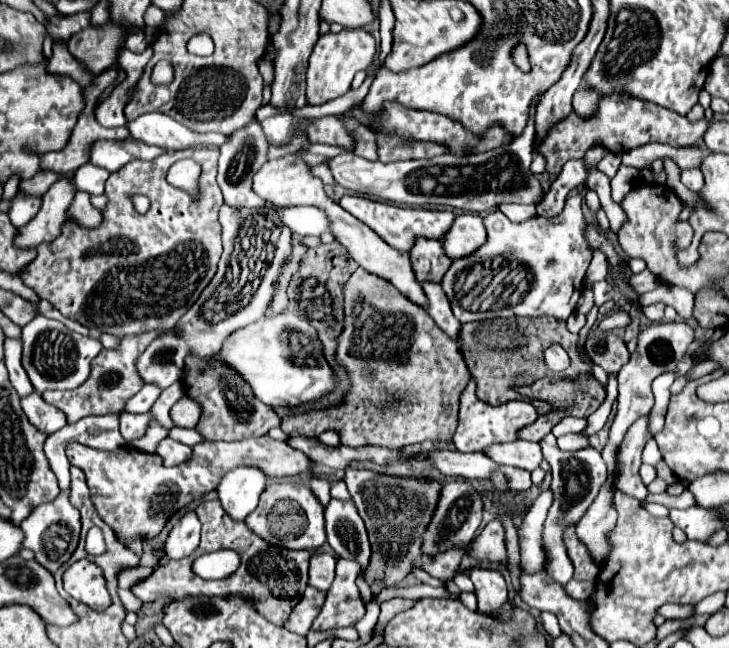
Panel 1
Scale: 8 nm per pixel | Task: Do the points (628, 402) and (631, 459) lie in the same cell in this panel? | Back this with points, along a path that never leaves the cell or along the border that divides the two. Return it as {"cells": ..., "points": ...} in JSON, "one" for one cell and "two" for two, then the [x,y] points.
{"cells":"two","points":[[616,475],[616,453],[627,430],[637,420],[640,420],[643,416],[648,416]]}

